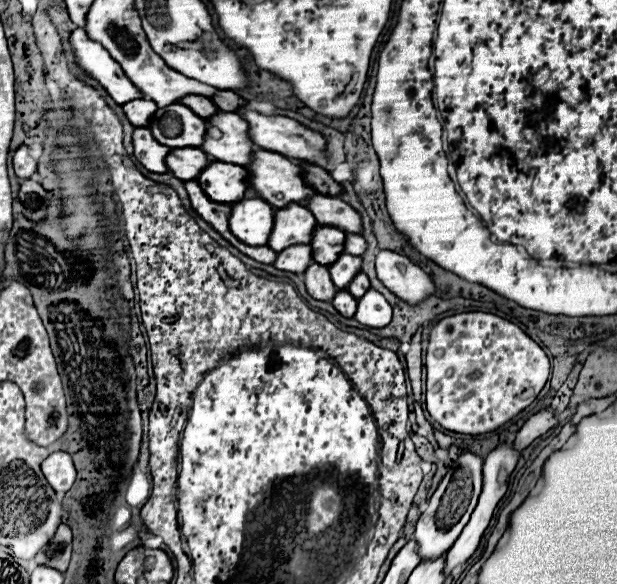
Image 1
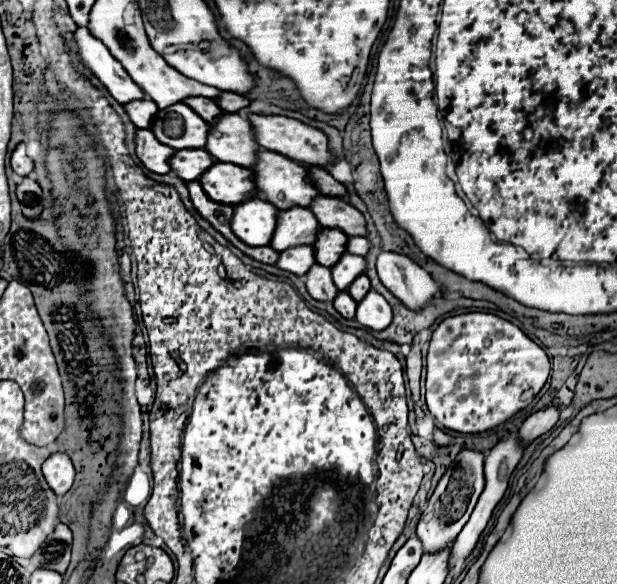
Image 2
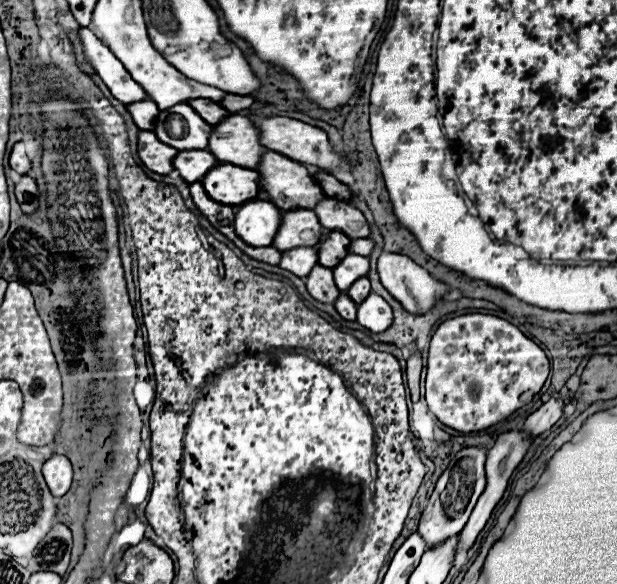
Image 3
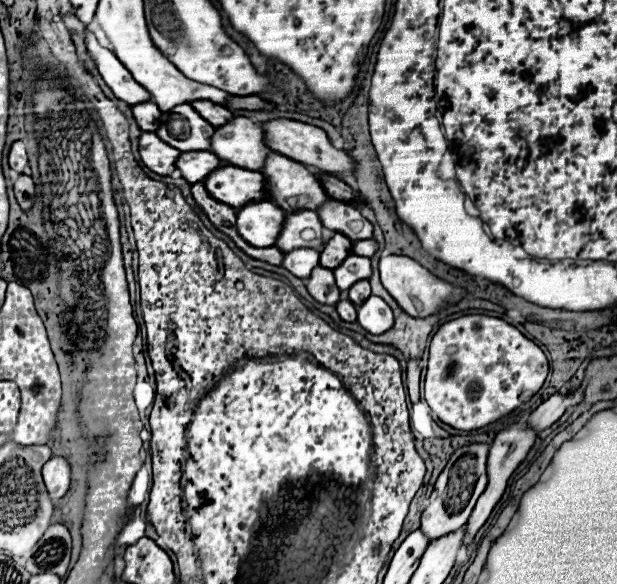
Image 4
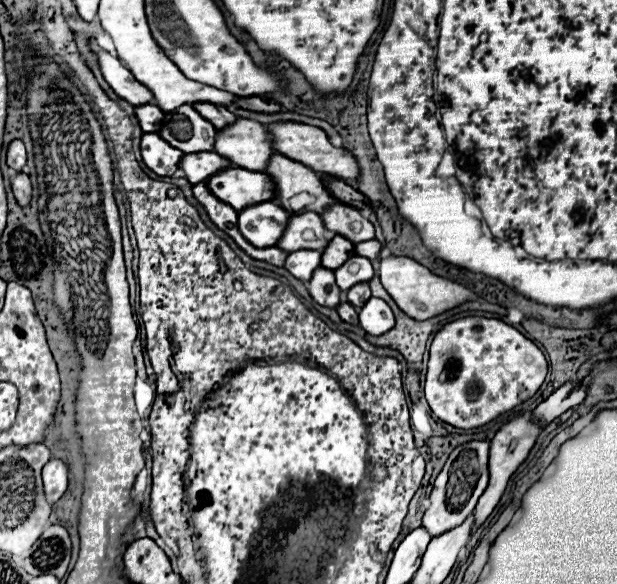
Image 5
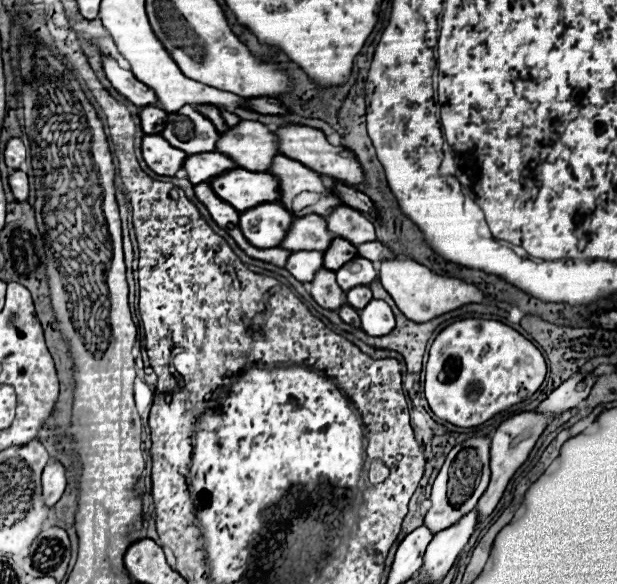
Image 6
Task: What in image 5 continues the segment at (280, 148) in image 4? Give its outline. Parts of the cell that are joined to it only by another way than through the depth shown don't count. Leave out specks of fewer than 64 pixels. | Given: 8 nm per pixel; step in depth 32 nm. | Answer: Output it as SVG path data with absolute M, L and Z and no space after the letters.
M272 122L272 124L266 124L266 128L268 128L268 134L272 136L272 148L282 156L302 162L304 166L310 166L316 172L330 174L334 178L358 178L358 164L354 156L348 150L344 152L344 148L334 148L328 142L328 136L324 130L316 126L300 124L300 122Z

